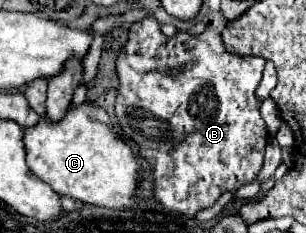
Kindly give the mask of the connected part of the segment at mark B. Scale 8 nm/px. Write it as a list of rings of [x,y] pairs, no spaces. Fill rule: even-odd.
[[[142,19],[130,27],[128,41],[116,67],[120,79],[116,99],[118,123],[124,135],[140,145],[140,155],[146,163],[152,165],[156,179],[154,195],[164,207],[194,217],[200,209],[214,205],[222,193],[236,193],[242,185],[256,181],[264,165],[264,147],[268,139],[268,129],[260,115],[260,101],[254,95],[262,79],[264,59],[226,53],[222,37],[214,29],[206,29],[198,37],[188,33],[166,37],[160,33],[158,21]],[[174,69],[178,69],[178,75],[168,75]],[[122,71],[134,73],[132,77],[122,77]]]

